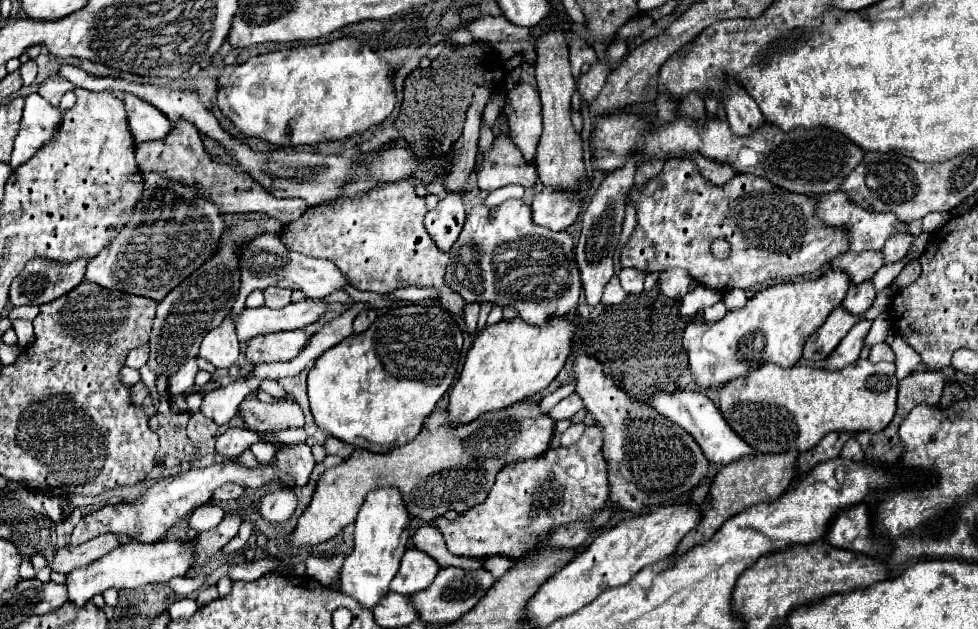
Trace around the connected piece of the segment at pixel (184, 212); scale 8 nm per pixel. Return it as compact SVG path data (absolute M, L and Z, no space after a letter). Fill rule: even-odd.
M146 174L144 196L138 202L132 220L106 250L90 260L86 280L102 288L122 290L160 302L174 286L194 272L194 268L214 254L224 228L226 224L222 222L220 212L214 210L214 204L200 200L194 190L182 188L158 174ZM134 224L142 226L140 234L132 234Z

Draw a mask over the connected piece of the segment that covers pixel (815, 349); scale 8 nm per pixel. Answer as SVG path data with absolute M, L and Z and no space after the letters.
M838 306L830 312L828 320L816 330L816 334L804 346L804 358L812 362L822 362L848 334L848 330L858 322L858 318L848 316L848 312Z

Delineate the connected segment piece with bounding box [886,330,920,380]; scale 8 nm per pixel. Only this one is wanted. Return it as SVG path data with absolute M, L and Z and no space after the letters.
M890 330L888 338L886 338L886 344L896 354L896 362L894 364L896 364L896 378L898 380L904 380L904 378L910 376L910 372L918 370L918 366L920 366L920 354L916 354L912 346L904 344L902 338L894 330Z

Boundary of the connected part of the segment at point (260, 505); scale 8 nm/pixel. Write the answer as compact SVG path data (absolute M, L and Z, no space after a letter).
M282 488L282 490L268 492L260 500L254 500L252 506L256 508L256 512L264 520L268 520L268 522L284 522L296 510L296 496L290 492L290 488Z

